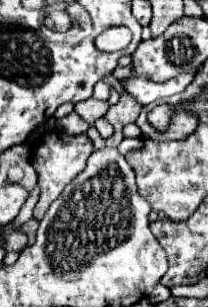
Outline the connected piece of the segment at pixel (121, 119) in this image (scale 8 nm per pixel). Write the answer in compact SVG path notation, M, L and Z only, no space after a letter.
M124 92L120 96L118 104L110 106L108 112L102 116L106 122L110 122L114 126L114 146L118 146L118 142L122 140L122 128L128 122L136 122L140 110L142 110L142 104L138 100L134 100L134 96L130 96L128 92Z

